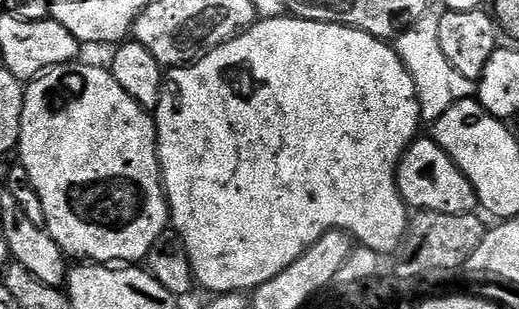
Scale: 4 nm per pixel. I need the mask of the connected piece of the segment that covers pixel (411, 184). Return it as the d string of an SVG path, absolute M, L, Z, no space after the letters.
M431 137L417 138L415 143L408 146L396 168L396 188L409 208L416 211L466 215L475 212L478 207L476 191L468 178Z

